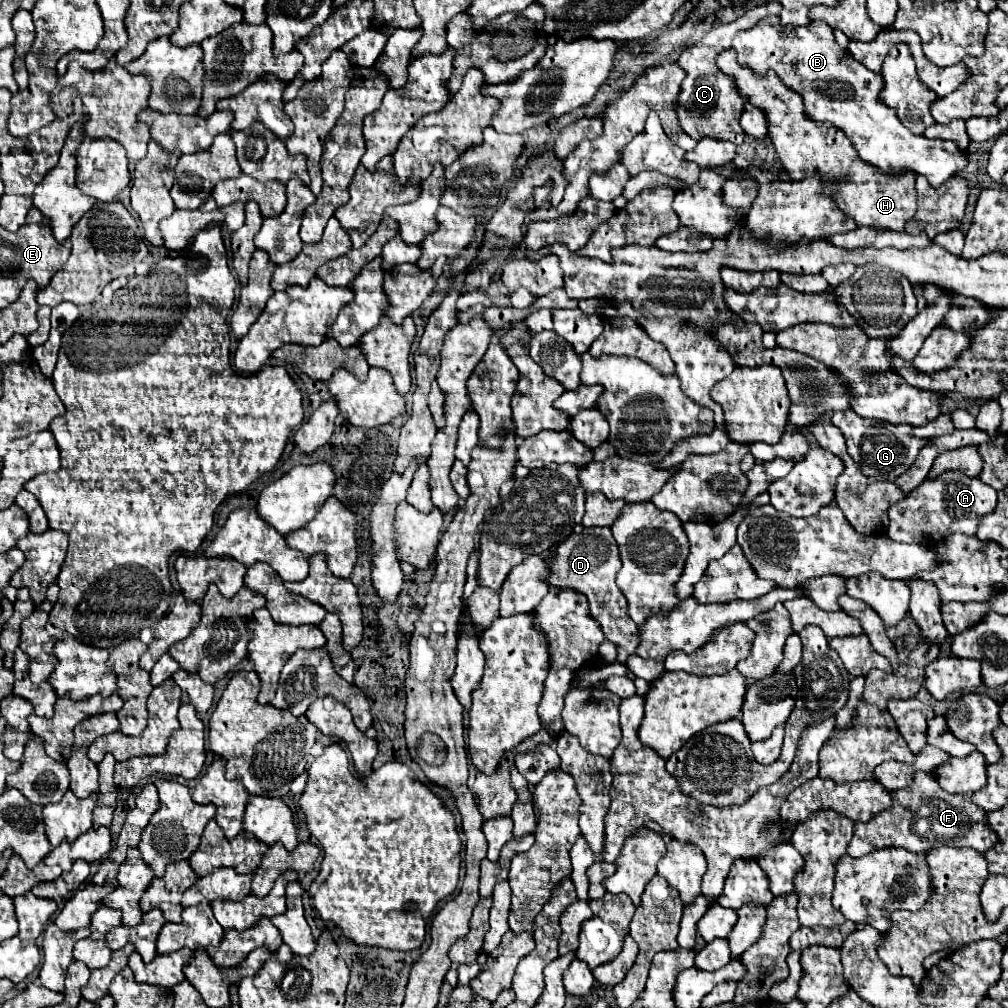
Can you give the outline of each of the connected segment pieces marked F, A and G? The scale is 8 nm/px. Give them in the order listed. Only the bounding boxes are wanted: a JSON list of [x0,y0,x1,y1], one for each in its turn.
[[848,772,998,858],[886,472,996,544],[832,410,926,480]]

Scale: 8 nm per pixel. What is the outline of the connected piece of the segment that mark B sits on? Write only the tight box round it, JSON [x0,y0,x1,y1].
[732,16,968,186]

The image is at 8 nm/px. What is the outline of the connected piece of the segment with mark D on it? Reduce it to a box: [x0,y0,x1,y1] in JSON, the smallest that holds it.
[544,526,638,662]

